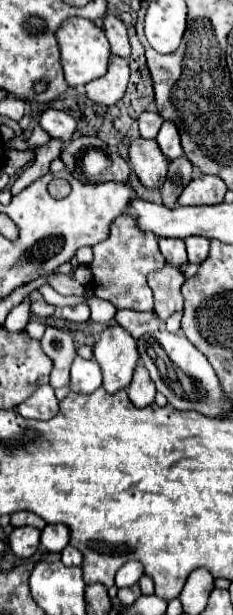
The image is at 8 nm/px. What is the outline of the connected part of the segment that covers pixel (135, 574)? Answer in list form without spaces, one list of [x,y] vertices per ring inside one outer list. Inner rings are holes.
[[[127,562],[119,568],[117,572],[117,578],[115,578],[115,584],[117,588],[125,588],[125,586],[133,586],[143,574],[143,566],[141,562]]]

